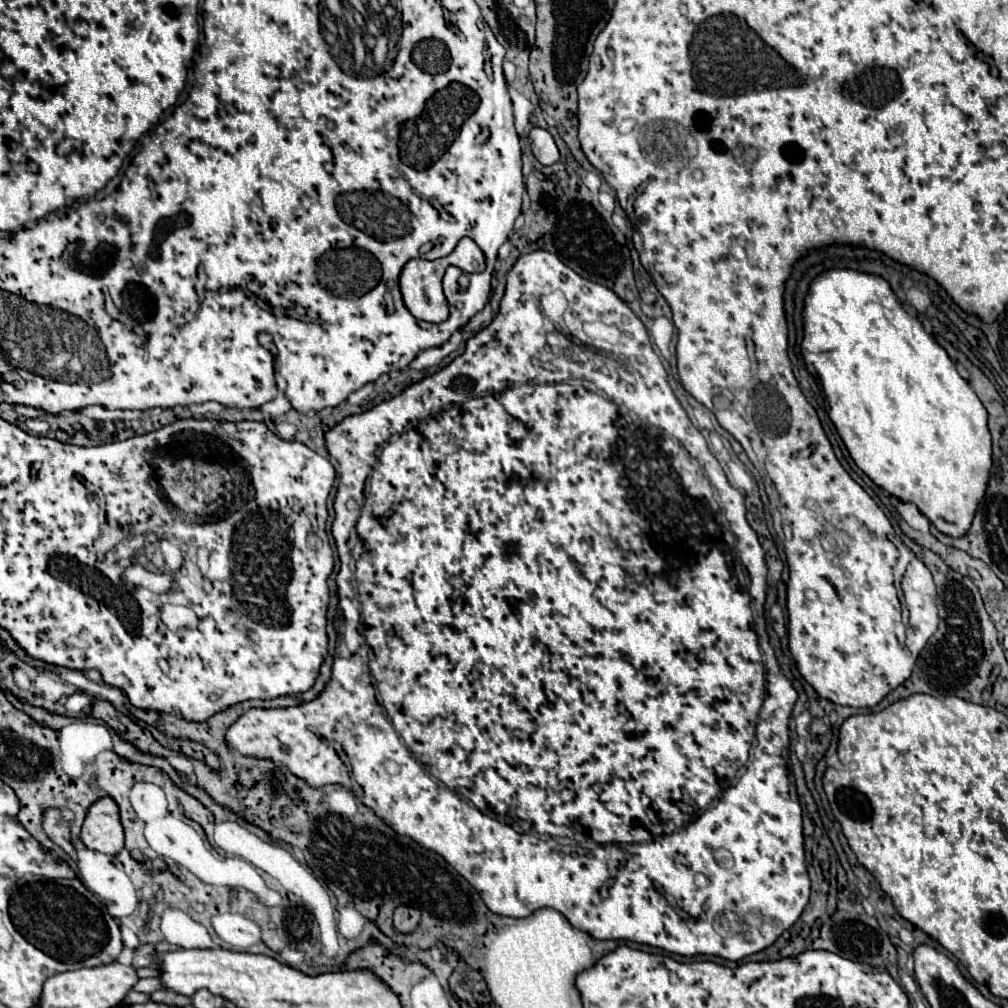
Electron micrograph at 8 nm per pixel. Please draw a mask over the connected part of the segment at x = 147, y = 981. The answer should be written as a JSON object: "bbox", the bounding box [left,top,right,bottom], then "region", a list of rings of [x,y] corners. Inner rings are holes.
{"bbox":[134,978,164,994],"region":[[[142,978],[142,980],[134,986],[134,990],[140,990],[140,992],[148,992],[148,994],[152,994],[152,992],[156,992],[156,990],[164,990],[164,986],[162,986],[160,978]]]}

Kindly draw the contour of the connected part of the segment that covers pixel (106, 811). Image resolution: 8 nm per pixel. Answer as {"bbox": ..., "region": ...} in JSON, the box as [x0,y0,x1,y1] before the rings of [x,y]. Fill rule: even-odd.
{"bbox":[82,796,124,856],"region":[[[108,796],[96,800],[82,824],[82,842],[90,850],[116,856],[124,848],[124,828],[120,824],[120,808]]]}

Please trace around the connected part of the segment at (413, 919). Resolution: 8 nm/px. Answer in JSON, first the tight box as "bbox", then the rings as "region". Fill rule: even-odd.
{"bbox":[394,904,420,932],"region":[[[404,904],[394,910],[394,928],[398,932],[412,932],[418,926],[418,920],[420,920],[420,910],[414,906]]]}

